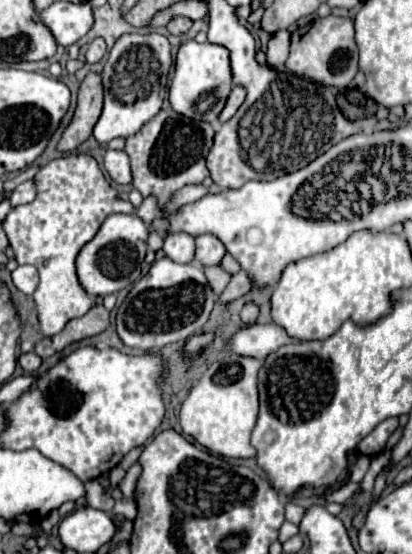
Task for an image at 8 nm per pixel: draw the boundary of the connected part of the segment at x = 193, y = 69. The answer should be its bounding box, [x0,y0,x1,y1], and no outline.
[168,40,232,124]

